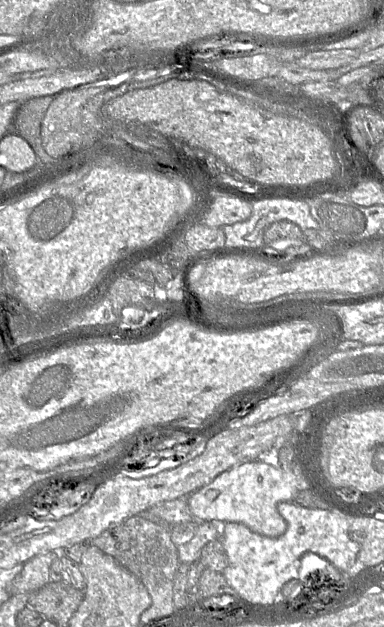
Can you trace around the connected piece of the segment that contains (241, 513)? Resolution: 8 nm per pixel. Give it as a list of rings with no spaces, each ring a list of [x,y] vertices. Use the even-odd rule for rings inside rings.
[[[251,461],[222,472],[211,483],[191,493],[187,503],[196,521],[241,523],[257,534],[277,538],[287,530],[277,505],[294,501],[298,493],[298,477],[292,470]]]

